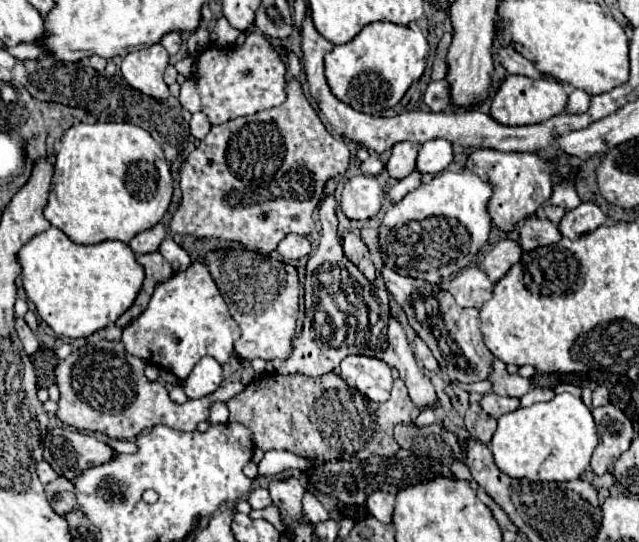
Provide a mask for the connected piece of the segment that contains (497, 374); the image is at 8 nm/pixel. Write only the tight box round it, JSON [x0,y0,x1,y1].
[490,360,530,398]

